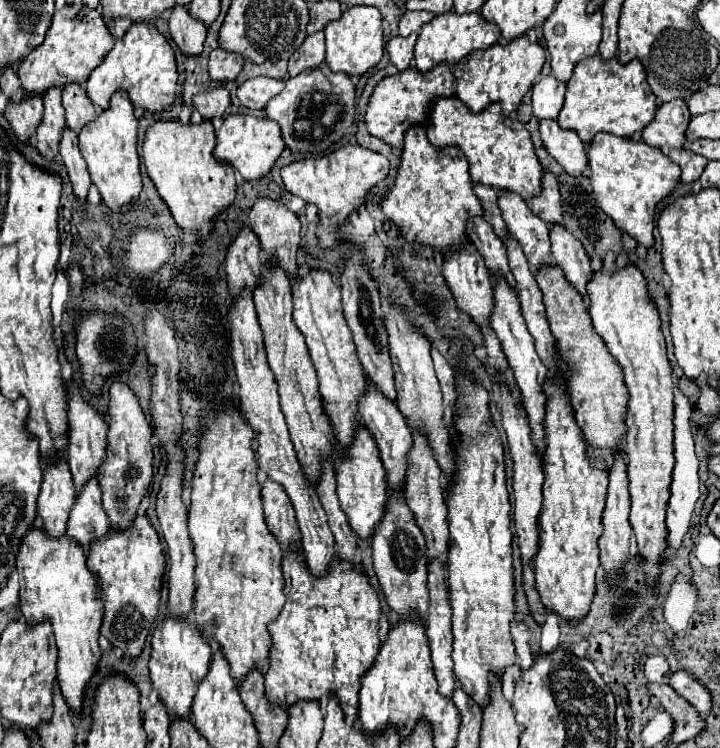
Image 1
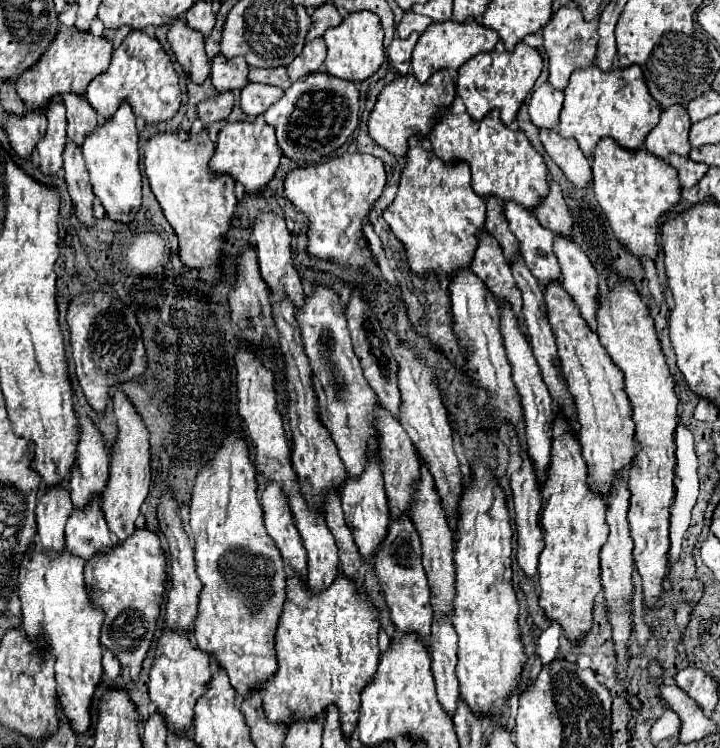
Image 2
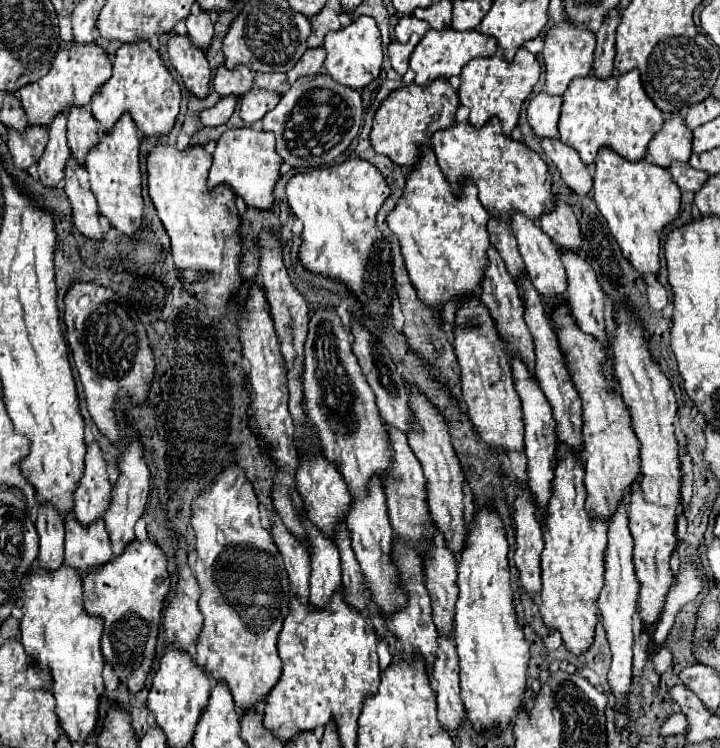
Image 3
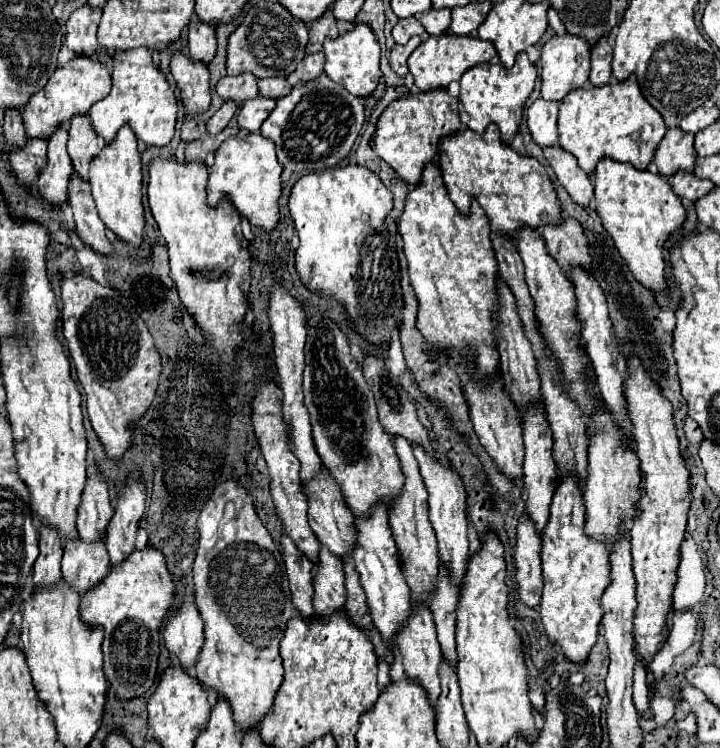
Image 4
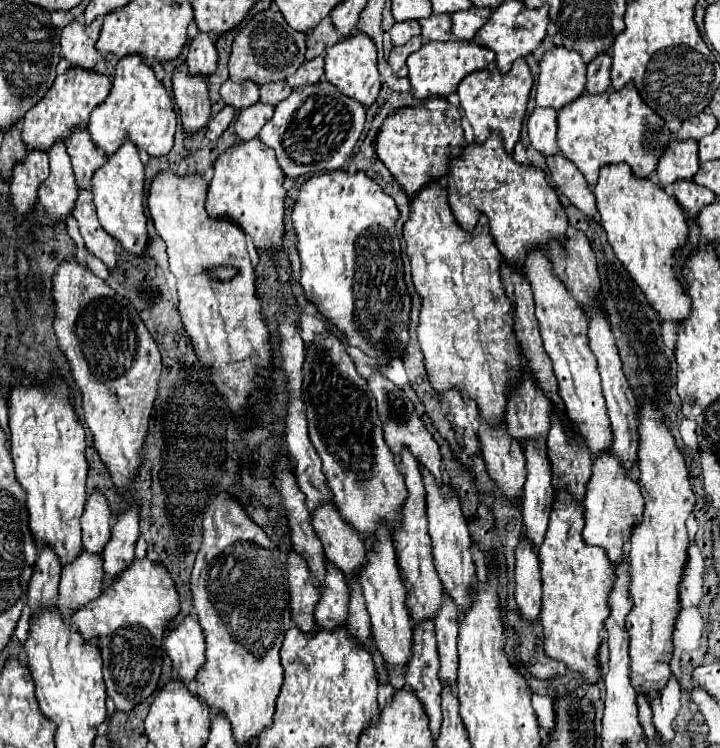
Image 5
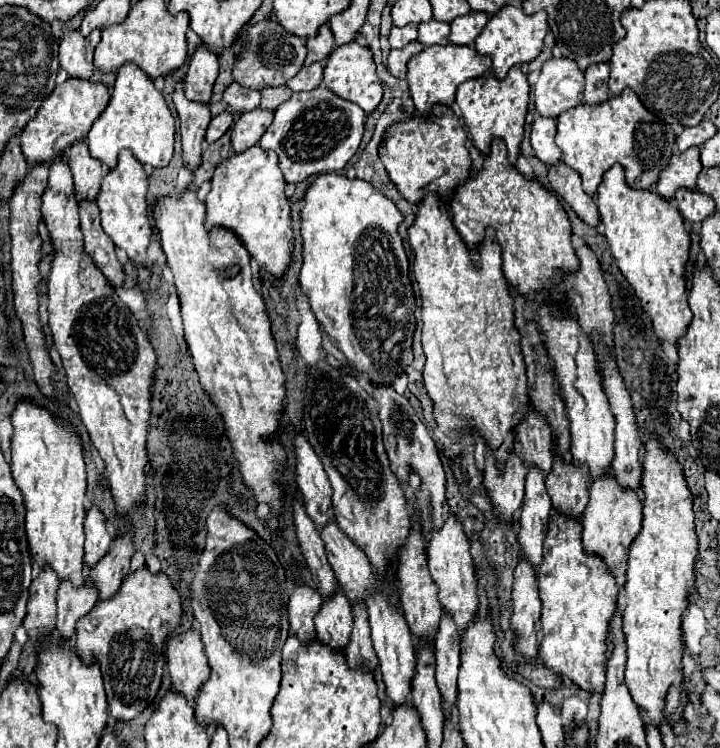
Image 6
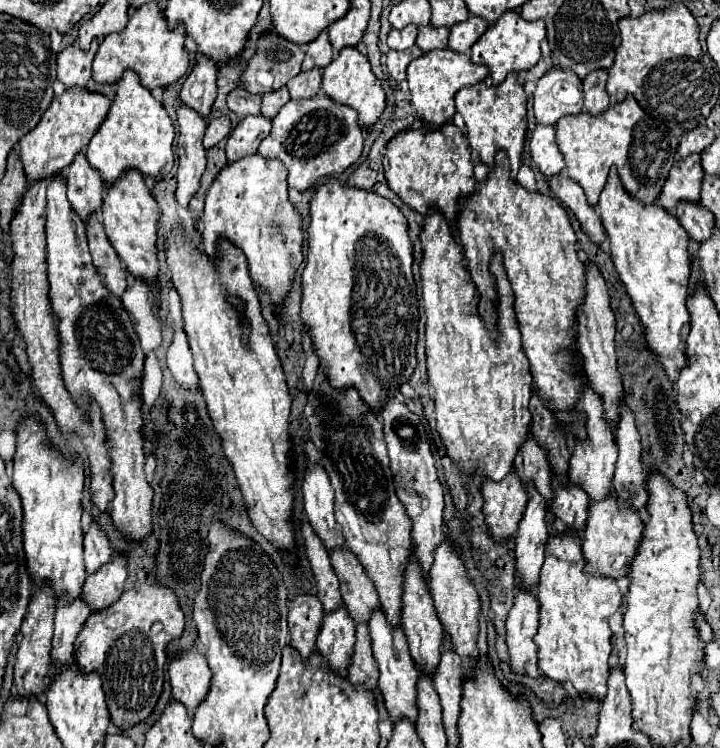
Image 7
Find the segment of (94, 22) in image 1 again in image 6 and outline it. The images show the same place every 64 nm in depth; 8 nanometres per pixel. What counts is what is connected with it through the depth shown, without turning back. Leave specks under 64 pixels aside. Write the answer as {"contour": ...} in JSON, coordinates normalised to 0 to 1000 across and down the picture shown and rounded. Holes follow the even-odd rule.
{"contour":[[[94,104],[89,112],[78,115],[75,123],[64,131],[56,150],[47,160],[39,163],[33,176],[28,179],[28,198],[39,219],[72,219],[78,211],[89,209],[89,201],[108,187],[119,187],[131,160],[136,160],[139,150],[144,150],[153,134],[153,123],[144,112],[128,112],[125,107],[103,107]]]}

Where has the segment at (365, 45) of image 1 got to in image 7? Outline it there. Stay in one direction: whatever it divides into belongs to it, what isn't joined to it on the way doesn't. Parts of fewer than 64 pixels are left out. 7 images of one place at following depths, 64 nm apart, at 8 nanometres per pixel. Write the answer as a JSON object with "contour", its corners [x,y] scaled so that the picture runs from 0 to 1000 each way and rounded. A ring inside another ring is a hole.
{"contour":[[[475,64],[469,78],[458,88],[453,88],[447,99],[447,123],[458,128],[469,139],[481,139],[497,150],[497,168],[517,174],[522,163],[528,160],[533,144],[536,144],[536,128],[531,120],[528,107],[517,99],[514,83],[508,75],[503,75],[494,64]]]}

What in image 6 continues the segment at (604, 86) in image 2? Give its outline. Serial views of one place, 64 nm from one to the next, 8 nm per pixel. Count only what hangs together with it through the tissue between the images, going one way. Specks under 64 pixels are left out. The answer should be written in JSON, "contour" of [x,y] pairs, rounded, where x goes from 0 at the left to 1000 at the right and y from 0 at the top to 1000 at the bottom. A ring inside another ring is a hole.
{"contour":[[[869,118],[864,128],[847,131],[831,142],[806,139],[772,158],[772,193],[781,201],[786,222],[800,227],[808,238],[814,259],[825,262],[839,230],[850,219],[861,219],[869,233],[869,243],[886,254],[906,254],[914,243],[919,225],[925,225],[936,206],[939,182],[922,163],[914,163],[886,134],[886,128]]]}

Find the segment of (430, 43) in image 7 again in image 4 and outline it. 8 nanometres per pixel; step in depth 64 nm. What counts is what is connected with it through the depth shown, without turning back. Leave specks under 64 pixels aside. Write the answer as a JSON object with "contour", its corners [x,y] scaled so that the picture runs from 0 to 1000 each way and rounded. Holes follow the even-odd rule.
{"contour":[[[614,11],[614,13],[597,13],[592,19],[581,19],[578,21],[581,29],[592,37],[592,43],[597,48],[611,48],[611,45],[619,45],[622,37],[625,37],[625,13],[622,11]]]}

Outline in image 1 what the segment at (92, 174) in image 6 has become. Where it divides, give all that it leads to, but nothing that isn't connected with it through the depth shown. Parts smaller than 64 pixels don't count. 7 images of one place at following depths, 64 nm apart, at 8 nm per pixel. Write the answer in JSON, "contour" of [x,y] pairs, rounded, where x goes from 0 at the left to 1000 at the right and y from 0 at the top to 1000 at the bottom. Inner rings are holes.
{"contour":[[[111,112],[89,115],[86,139],[92,144],[92,168],[106,179],[111,179],[111,174],[133,158],[133,144]]]}

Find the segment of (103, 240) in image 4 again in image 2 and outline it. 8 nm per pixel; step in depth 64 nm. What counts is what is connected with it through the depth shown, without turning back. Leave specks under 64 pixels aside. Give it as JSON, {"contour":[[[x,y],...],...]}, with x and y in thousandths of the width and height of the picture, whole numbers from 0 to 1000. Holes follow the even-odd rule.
{"contour":[[[94,190],[92,203],[89,203],[89,241],[94,249],[94,259],[103,270],[103,283],[106,291],[119,302],[128,305],[133,291],[131,291],[131,257],[122,241],[122,227],[117,222],[114,203],[106,193]]]}

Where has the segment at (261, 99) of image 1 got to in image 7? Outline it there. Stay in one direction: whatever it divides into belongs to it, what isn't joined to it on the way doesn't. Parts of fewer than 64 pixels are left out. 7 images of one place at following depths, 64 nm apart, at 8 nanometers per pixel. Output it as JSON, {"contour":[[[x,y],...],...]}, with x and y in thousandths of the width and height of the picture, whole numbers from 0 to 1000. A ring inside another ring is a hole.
{"contour":[[[342,155],[319,179],[314,193],[317,217],[328,217],[339,209],[358,203],[358,193],[375,179],[375,160],[367,155]]]}

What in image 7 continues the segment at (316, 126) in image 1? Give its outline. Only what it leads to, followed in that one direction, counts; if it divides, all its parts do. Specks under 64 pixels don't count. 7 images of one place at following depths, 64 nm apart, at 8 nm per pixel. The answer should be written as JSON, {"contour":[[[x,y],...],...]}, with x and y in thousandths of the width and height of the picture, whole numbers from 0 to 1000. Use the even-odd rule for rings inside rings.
{"contour":[[[450,126],[428,134],[403,134],[378,160],[378,176],[364,187],[358,203],[367,211],[383,211],[400,225],[400,249],[425,257],[444,238],[464,238],[486,225],[503,206],[503,174],[494,166],[494,150],[486,142],[467,139]]]}

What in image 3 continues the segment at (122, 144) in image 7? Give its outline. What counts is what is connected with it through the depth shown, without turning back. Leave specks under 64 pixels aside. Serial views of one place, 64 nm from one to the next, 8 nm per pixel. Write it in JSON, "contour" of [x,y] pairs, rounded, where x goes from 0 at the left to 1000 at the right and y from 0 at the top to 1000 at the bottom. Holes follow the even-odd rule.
{"contour":[[[206,56],[169,59],[158,75],[156,104],[144,112],[136,128],[128,131],[128,155],[142,166],[144,176],[153,176],[172,150],[178,150],[197,176],[197,182],[233,182],[250,142],[250,115],[242,102],[228,91],[222,72]]]}

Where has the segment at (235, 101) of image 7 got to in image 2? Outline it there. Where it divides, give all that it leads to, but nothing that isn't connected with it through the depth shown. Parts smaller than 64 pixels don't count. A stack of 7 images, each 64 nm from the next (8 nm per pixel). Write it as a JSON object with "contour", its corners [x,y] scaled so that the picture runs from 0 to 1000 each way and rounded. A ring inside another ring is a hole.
{"contour":[[[300,75],[292,83],[292,107],[303,123],[317,120],[336,120],[344,107],[344,86],[336,80],[336,75],[314,80],[311,75]]]}

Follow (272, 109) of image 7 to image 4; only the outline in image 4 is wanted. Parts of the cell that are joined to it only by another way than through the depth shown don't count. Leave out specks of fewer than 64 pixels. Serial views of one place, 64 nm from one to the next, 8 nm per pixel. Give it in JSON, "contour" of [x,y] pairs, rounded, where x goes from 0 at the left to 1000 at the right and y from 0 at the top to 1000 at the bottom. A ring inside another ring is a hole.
{"contour":[[[392,102],[358,107],[358,118],[361,118],[361,128],[378,131],[378,134],[389,134],[392,128],[403,126],[403,120],[406,120],[406,115],[403,115],[403,112],[397,110],[397,104],[392,104]]]}

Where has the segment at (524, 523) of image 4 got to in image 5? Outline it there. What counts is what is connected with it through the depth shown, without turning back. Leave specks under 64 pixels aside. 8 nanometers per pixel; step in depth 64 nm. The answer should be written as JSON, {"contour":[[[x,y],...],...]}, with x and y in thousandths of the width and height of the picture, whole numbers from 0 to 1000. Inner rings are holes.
{"contour":[[[725,717],[717,735],[717,786],[714,799],[722,816],[722,824],[731,832],[744,832],[750,821],[750,799],[753,799],[753,778],[750,778],[750,751],[739,727]]]}

